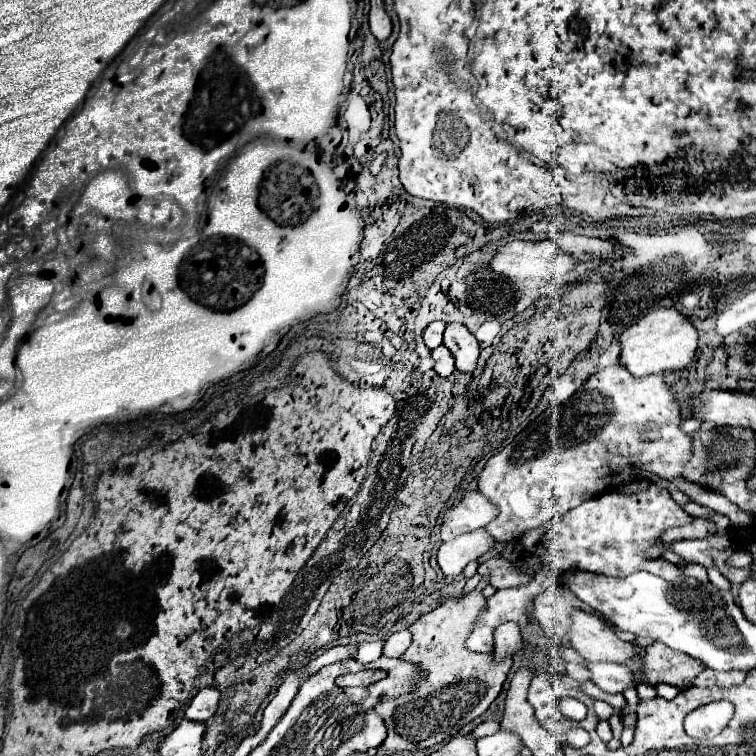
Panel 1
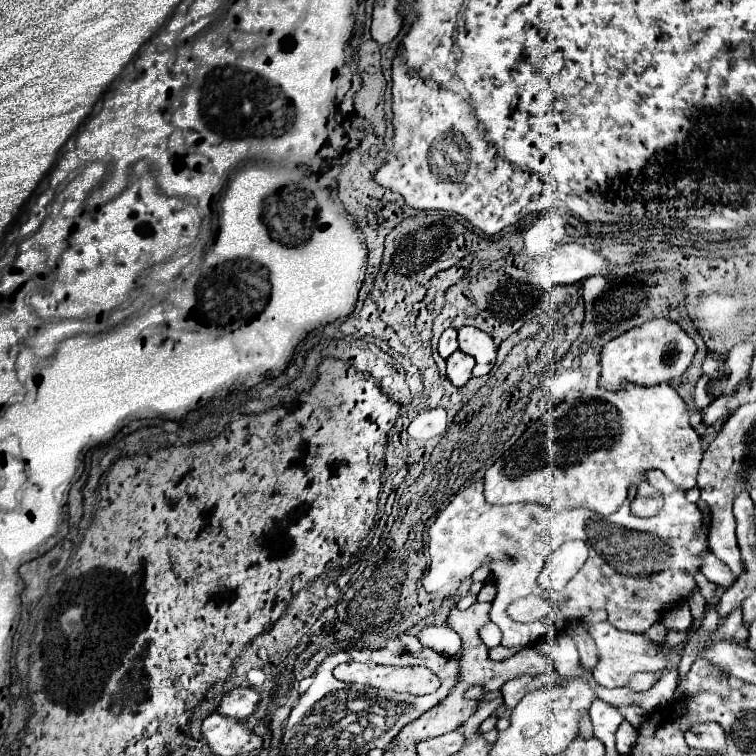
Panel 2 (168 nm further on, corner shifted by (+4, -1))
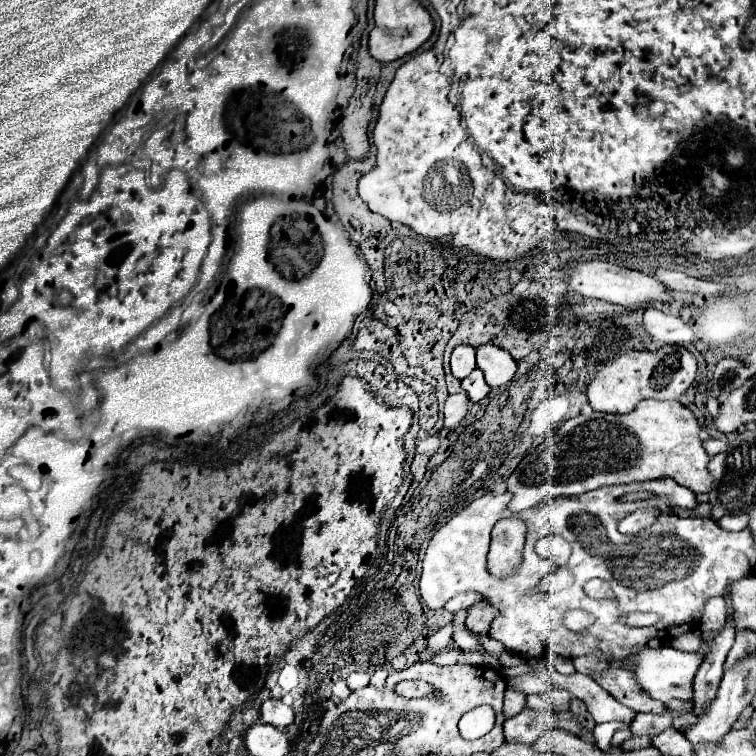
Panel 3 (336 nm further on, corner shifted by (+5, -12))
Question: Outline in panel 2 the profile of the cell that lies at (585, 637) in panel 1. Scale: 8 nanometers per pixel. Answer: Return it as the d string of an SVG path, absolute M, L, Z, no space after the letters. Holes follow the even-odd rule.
M603 621L603 623L595 623L589 627L589 635L595 641L598 652L598 663L592 670L592 674L599 685L605 685L609 689L613 687L623 687L629 681L629 675L637 673L637 671L661 671L667 667L667 657L661 649L661 645L655 645L651 641L647 641L643 635L635 635L635 633L623 633L619 629L615 629L611 623Z

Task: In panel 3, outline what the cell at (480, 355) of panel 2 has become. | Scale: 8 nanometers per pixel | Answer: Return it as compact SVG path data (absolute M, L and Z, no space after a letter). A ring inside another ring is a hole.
M484 344L476 348L476 364L484 372L488 386L502 388L508 386L516 378L518 364L516 360L502 348Z

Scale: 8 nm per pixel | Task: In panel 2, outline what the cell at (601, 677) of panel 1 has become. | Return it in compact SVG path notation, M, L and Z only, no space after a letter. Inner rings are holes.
M635 673L629 683L627 683L627 689L633 689L633 691L647 691L655 685L655 681L659 679L659 675L655 673Z

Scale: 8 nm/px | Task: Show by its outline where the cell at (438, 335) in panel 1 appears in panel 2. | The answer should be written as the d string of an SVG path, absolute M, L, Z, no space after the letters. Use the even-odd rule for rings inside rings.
M445 329L441 333L439 343L437 343L437 351L443 359L449 357L453 351L457 351L457 329Z

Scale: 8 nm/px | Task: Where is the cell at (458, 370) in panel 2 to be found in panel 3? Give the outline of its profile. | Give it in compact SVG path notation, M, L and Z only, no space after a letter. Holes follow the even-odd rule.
M474 370L472 376L464 378L462 380L462 388L468 392L472 402L480 402L480 400L488 398L488 394L492 392L492 388L486 384L486 378L484 378L482 370Z

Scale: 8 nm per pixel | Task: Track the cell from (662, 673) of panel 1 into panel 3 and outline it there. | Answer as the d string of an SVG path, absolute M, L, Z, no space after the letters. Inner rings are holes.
M690 630L686 634L680 634L670 640L674 648L686 650L686 652L698 652L702 648L702 632L700 630Z

